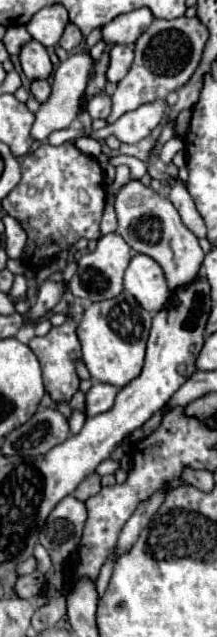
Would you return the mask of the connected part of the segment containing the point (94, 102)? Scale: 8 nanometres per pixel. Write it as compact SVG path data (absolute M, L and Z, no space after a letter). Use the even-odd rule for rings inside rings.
M98 95L96 99L90 99L88 103L88 113L92 119L106 119L112 111L112 101L108 95Z

